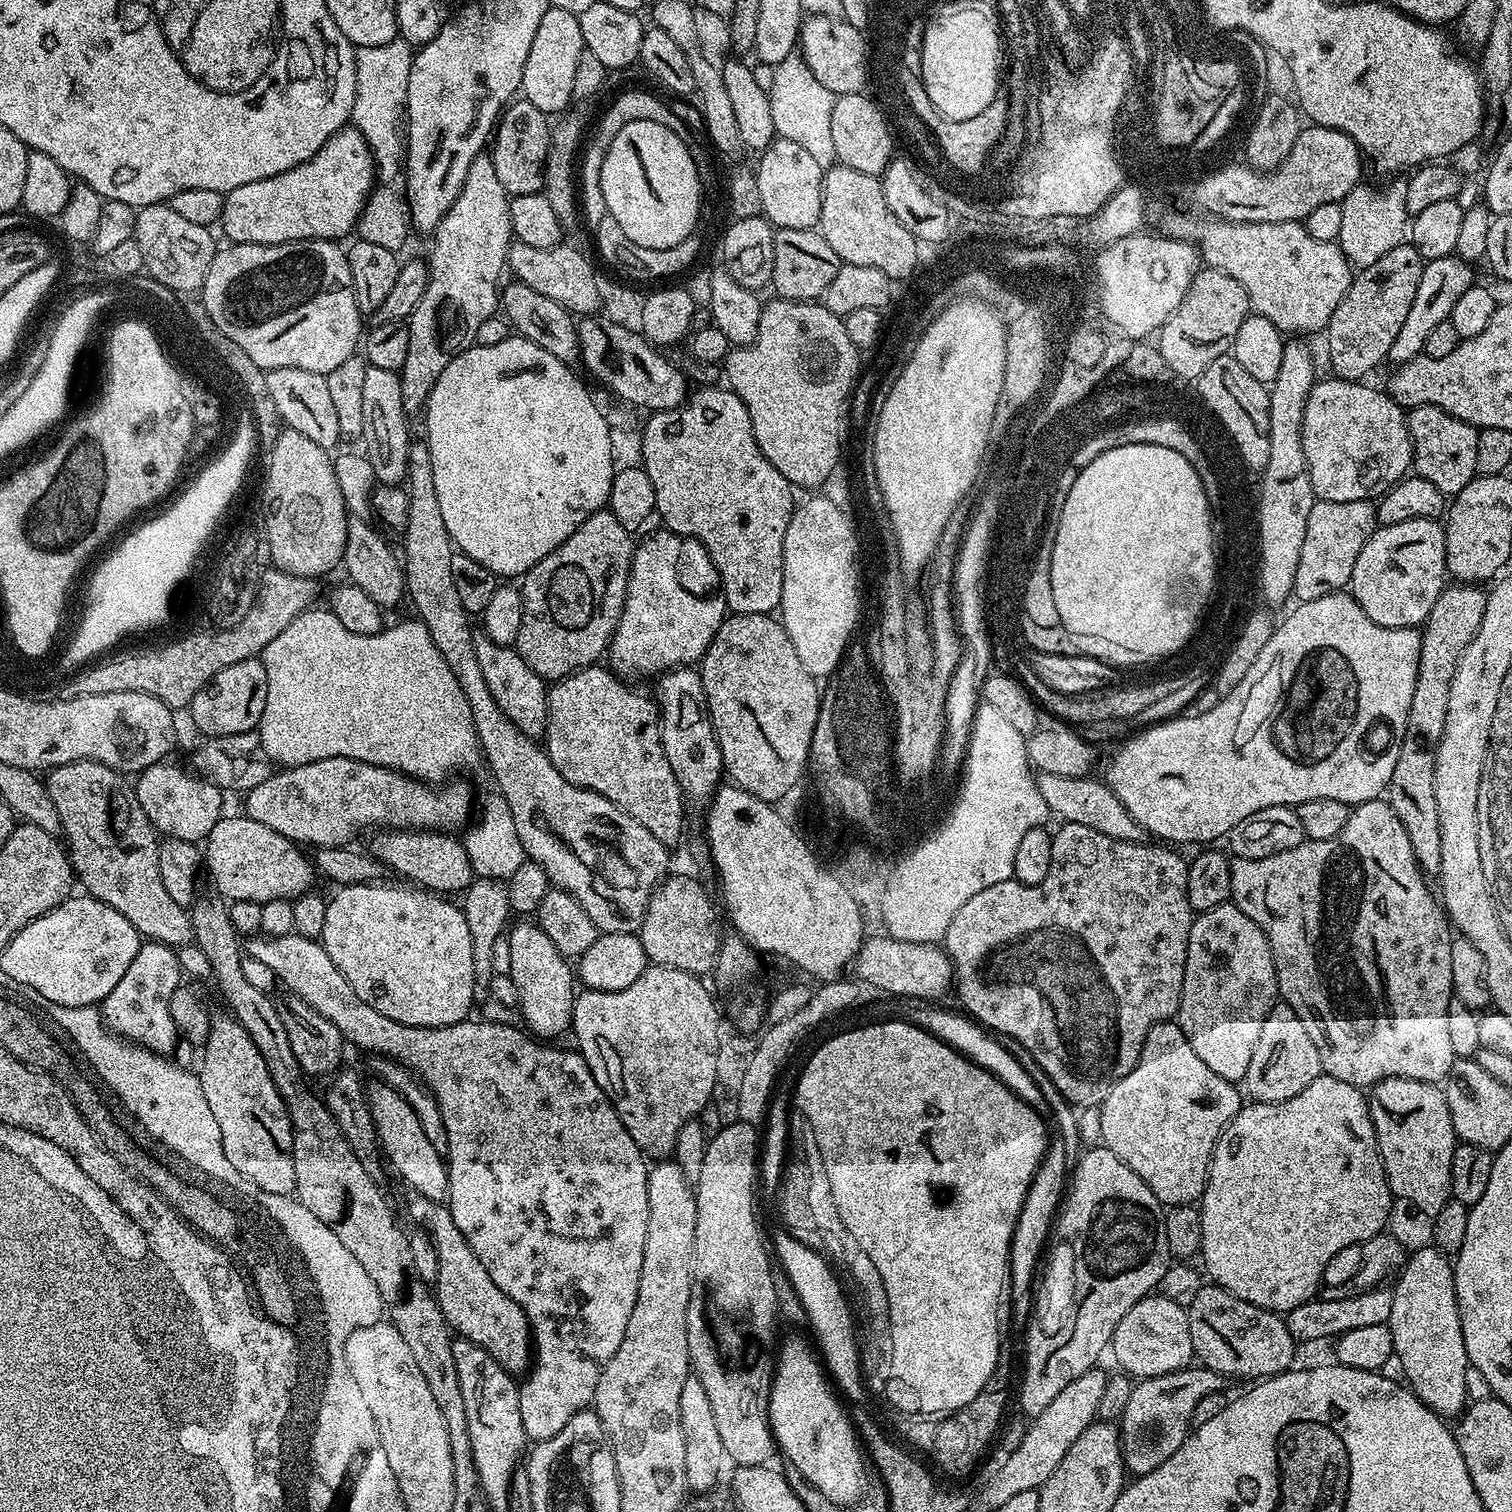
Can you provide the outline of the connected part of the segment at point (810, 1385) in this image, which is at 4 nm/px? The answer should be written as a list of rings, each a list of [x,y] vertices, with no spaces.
[[[785,1339],[780,1345],[776,1373],[772,1375],[770,1422],[776,1447],[782,1456],[784,1452],[785,1461],[798,1466],[798,1470],[802,1470],[802,1478],[822,1490],[830,1502],[845,1506],[857,1504],[862,1499],[862,1444],[858,1433],[853,1421],[844,1417],[843,1406],[836,1405],[837,1393],[813,1345],[808,1345],[804,1340],[792,1339]]]

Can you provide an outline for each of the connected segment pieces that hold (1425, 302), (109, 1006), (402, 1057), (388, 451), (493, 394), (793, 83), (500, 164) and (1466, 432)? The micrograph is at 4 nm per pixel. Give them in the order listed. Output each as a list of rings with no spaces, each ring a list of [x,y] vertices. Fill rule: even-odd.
[[[1455,254],[1425,263],[1417,293],[1414,295],[1413,306],[1407,311],[1406,322],[1403,322],[1398,336],[1390,345],[1387,359],[1393,361],[1393,365],[1405,364],[1423,353],[1426,338],[1434,331],[1434,326],[1438,326],[1448,318],[1458,303],[1458,298],[1462,298],[1462,294],[1466,294],[1466,290],[1472,287],[1474,283],[1472,270],[1474,268],[1471,263],[1460,259]]]
[[[131,964],[122,974],[118,986],[110,990],[110,994],[102,1002],[102,1015],[105,1024],[125,1040],[140,1044],[152,1052],[172,1054],[178,1041],[177,1028],[172,1017],[171,1004],[177,987],[174,980],[156,980],[156,972],[152,968],[140,968]]]
[[[296,931],[284,936],[267,936],[257,934],[247,941],[247,955],[258,958],[265,966],[274,970],[277,981],[288,987],[293,996],[302,998],[306,1006],[314,1006],[322,1018],[327,1018],[338,1026],[345,1041],[364,1052],[376,1052],[377,1057],[395,1060],[397,1064],[407,1068],[413,1076],[419,1078],[424,1087],[432,1093],[442,1110],[442,1122],[446,1122],[446,1136],[449,1138],[449,1150],[446,1155],[448,1166],[448,1194],[446,1207],[454,1218],[454,1226],[462,1232],[462,1238],[478,1254],[478,1262],[486,1266],[486,1274],[494,1278],[494,1286],[506,1294],[506,1298],[514,1298],[532,1327],[534,1341],[534,1363],[520,1384],[520,1405],[522,1406],[522,1426],[526,1426],[528,1440],[539,1442],[554,1438],[570,1418],[585,1411],[595,1401],[598,1390],[598,1378],[602,1378],[602,1370],[614,1354],[618,1354],[618,1346],[622,1346],[622,1338],[626,1338],[626,1326],[630,1323],[630,1313],[634,1311],[634,1302],[638,1302],[638,1278],[642,1278],[642,1254],[646,1250],[646,1222],[650,1218],[648,1199],[646,1198],[646,1182],[648,1181],[649,1161],[643,1152],[630,1138],[626,1126],[618,1118],[608,1095],[598,1086],[590,1066],[579,1051],[567,1052],[564,1048],[547,1048],[547,1043],[537,1042],[527,1031],[515,1028],[512,1024],[497,1022],[487,1018],[475,1020],[469,1018],[441,1028],[423,1028],[422,1026],[406,1026],[402,1022],[394,1022],[394,1018],[386,1018],[386,1014],[378,1014],[374,1006],[366,1006],[358,994],[350,987],[350,982],[342,978],[342,970],[334,966],[330,954],[326,954],[324,945],[319,939],[302,937]]]
[[[370,366],[366,370],[366,383],[362,389],[362,448],[365,448],[363,451],[381,485],[399,485],[408,475],[408,420],[410,418],[404,410],[400,373]]]
[[[510,334],[498,346],[473,346],[458,354],[442,370],[438,382],[434,382],[434,390],[430,394],[426,405],[428,412],[428,436],[426,443],[429,448],[430,462],[433,466],[435,493],[438,496],[438,506],[442,510],[442,522],[446,522],[446,530],[450,534],[453,545],[461,553],[468,555],[481,563],[486,570],[497,578],[503,576],[523,577],[525,572],[542,562],[546,554],[550,554],[570,534],[577,532],[586,522],[586,518],[593,516],[607,505],[610,486],[614,475],[612,468],[612,436],[613,429],[608,427],[607,415],[592,401],[588,388],[572,373],[573,369],[563,364],[557,356],[550,354],[550,350],[542,350],[534,342],[519,334]]]
[[[787,56],[780,64],[775,65],[774,86],[770,93],[770,106],[774,114],[774,126],[777,137],[781,140],[798,142],[798,146],[813,156],[818,166],[829,169],[837,163],[834,154],[834,142],[830,135],[830,114],[834,94],[814,78],[810,66],[803,56]]]
[[[516,98],[503,109],[490,140],[490,155],[494,162],[494,174],[507,190],[509,197],[534,194],[544,187],[544,163],[552,130],[549,117],[529,100]]]
[[[1433,404],[1409,408],[1406,415],[1408,433],[1412,439],[1412,468],[1415,475],[1426,478],[1426,482],[1434,482],[1434,486],[1442,490],[1445,498],[1458,495],[1462,486],[1466,486],[1466,482],[1470,482],[1477,476],[1477,429],[1454,418],[1454,414],[1446,414],[1446,410]]]

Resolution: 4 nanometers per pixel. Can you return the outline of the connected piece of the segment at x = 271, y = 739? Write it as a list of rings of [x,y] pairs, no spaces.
[[[313,606],[298,618],[294,618],[294,622],[290,622],[290,626],[286,626],[286,630],[282,630],[282,634],[278,634],[278,638],[274,638],[270,646],[266,646],[266,650],[262,653],[266,666],[266,710],[262,710],[258,731],[262,750],[266,750],[268,759],[273,765],[297,768],[306,762],[318,762],[322,758],[354,758],[358,762],[394,768],[406,776],[436,786],[460,774],[463,768],[472,768],[476,763],[481,763],[482,749],[470,714],[470,702],[466,702],[466,694],[462,694],[462,686],[458,686],[454,670],[446,666],[446,658],[442,658],[434,638],[430,638],[430,630],[426,630],[426,626],[418,618],[411,619],[404,620],[393,628],[385,626],[374,635],[367,636],[354,634],[354,630],[346,630],[346,626],[342,626],[342,622],[338,622],[338,618],[327,607]]]

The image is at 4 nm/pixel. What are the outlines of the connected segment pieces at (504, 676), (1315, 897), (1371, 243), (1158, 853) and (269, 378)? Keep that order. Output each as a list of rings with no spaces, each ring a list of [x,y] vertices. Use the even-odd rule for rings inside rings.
[[[480,634],[476,638],[478,666],[486,678],[486,686],[490,686],[490,694],[494,694],[494,702],[502,709],[502,714],[510,718],[522,730],[522,734],[533,738],[543,737],[548,726],[548,689],[549,685],[526,662],[515,647],[499,644]]]
[[[1381,798],[1355,805],[1348,813],[1346,826],[1342,826],[1342,830],[1334,838],[1329,840],[1306,838],[1298,846],[1290,850],[1282,850],[1282,854],[1270,854],[1270,858],[1261,860],[1233,859],[1231,866],[1231,903],[1236,904],[1238,910],[1246,914],[1246,918],[1254,921],[1262,930],[1262,934],[1266,934],[1276,963],[1276,986],[1279,999],[1289,1004],[1294,1014],[1298,1014],[1302,1026],[1306,1026],[1306,1031],[1310,1033],[1310,1038],[1318,1049],[1318,1058],[1322,1058],[1323,1075],[1338,1078],[1338,1082],[1350,1082],[1350,1086],[1361,1090],[1371,1089],[1372,1085],[1391,1076],[1421,1080],[1427,1084],[1443,1081],[1447,1077],[1453,1062],[1457,1059],[1453,1047],[1450,1046],[1447,1021],[1447,1007],[1454,997],[1450,960],[1454,932],[1433,889],[1431,892],[1427,882],[1424,881],[1427,879],[1414,858],[1414,846],[1410,846],[1406,826],[1398,822],[1398,814],[1394,814],[1387,799]]]
[[[1396,178],[1385,192],[1375,192],[1372,188],[1357,186],[1340,201],[1342,210],[1342,230],[1338,241],[1353,269],[1361,270],[1374,265],[1384,254],[1399,244],[1405,243],[1410,232],[1410,217],[1406,211],[1406,183]]]
[[[1061,823],[1059,827],[1060,829],[1052,832],[1050,874],[1046,874],[1046,878],[1042,878],[1038,886],[1026,886],[1010,879],[998,882],[994,886],[986,886],[986,890],[974,894],[974,898],[970,898],[970,902],[966,902],[966,906],[962,906],[958,914],[954,914],[944,935],[942,947],[952,960],[954,992],[960,995],[959,1007],[985,1029],[1022,1042],[1022,1046],[1026,1046],[1026,1050],[1034,1054],[1038,1066],[1042,1066],[1042,1070],[1050,1074],[1054,1086],[1058,1086],[1058,1090],[1067,1098],[1069,1104],[1084,1110],[1092,1110],[1103,1104],[1106,1094],[1110,1094],[1112,1087],[1122,1078],[1126,1078],[1130,1070],[1134,1070],[1142,1054],[1146,1034],[1150,1034],[1152,1027],[1171,1021],[1180,1011],[1186,950],[1190,926],[1194,919],[1190,898],[1186,898],[1189,861],[1183,860],[1176,853],[1179,851],[1156,842],[1144,844],[1145,842],[1135,840],[1110,838],[1106,834],[1098,834],[1098,830],[1090,830],[1077,824]]]
[[[269,368],[264,373],[264,381],[276,407],[277,417],[287,427],[298,430],[298,434],[306,434],[310,442],[318,442],[318,446],[329,450],[341,443],[338,417],[330,399],[330,386],[325,373],[297,368]]]

